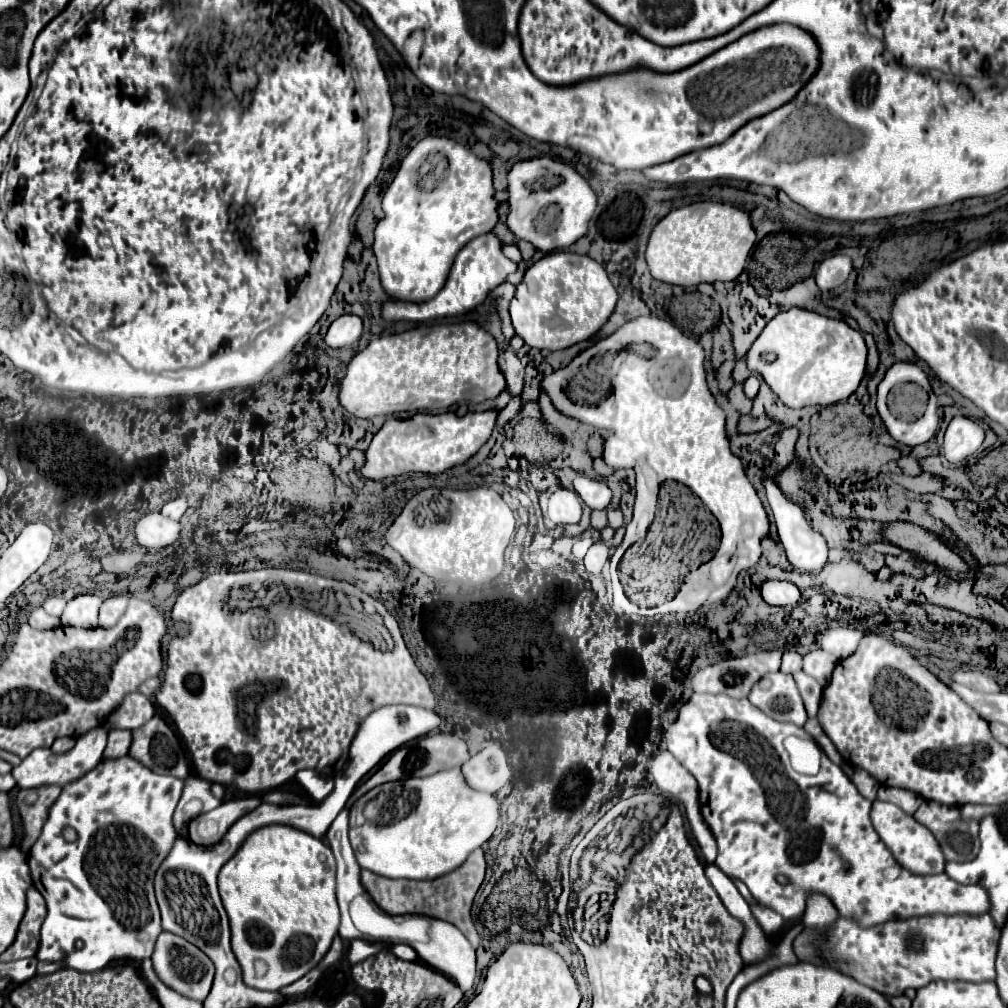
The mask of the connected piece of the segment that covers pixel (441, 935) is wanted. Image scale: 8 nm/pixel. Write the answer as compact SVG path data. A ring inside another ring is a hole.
M431 919L429 941L413 943L417 955L435 971L451 977L461 991L475 983L475 949L467 937L451 923Z

